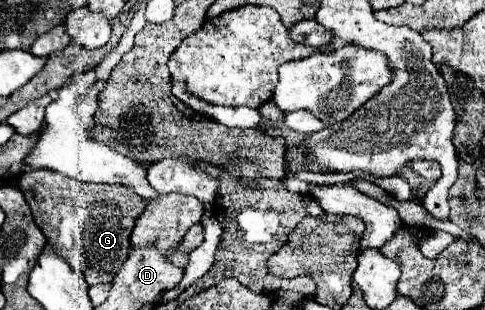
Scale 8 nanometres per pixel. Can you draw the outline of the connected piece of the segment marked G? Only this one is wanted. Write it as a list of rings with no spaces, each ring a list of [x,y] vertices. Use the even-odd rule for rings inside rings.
[[[34,170],[22,174],[18,178],[18,188],[30,204],[34,220],[46,240],[74,270],[84,274],[88,286],[112,282],[126,260],[130,232],[146,202],[130,188],[114,184],[88,184],[54,170]]]

